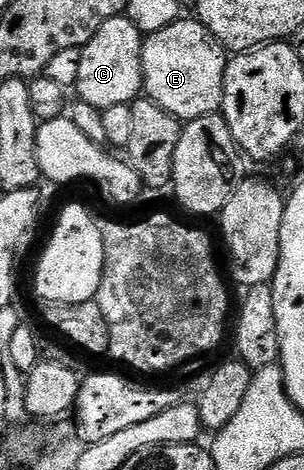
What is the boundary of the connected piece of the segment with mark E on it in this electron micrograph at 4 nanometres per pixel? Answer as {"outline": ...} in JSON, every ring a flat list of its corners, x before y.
{"outline":[[182,17,141,44,143,91,161,110,188,121,216,115,221,109,227,52,196,18]]}

